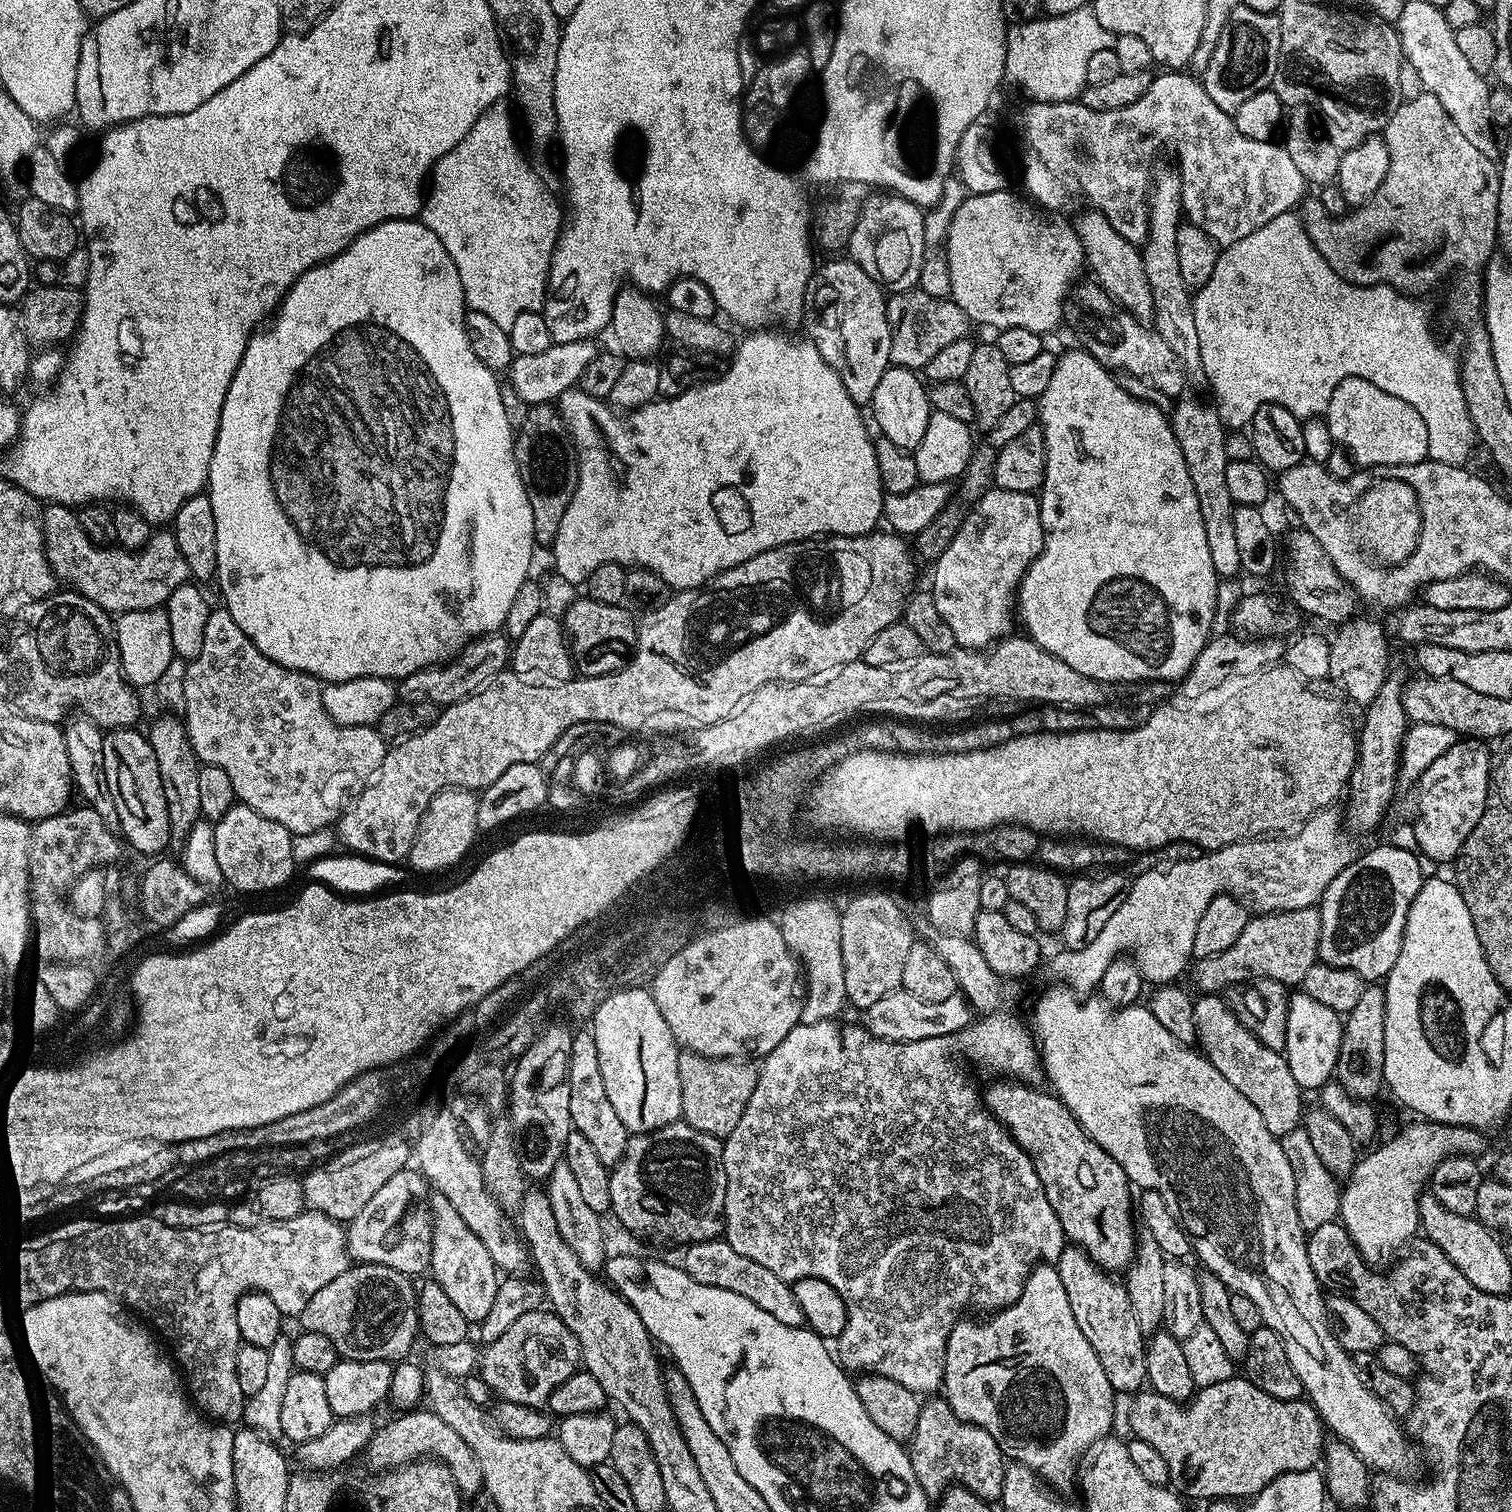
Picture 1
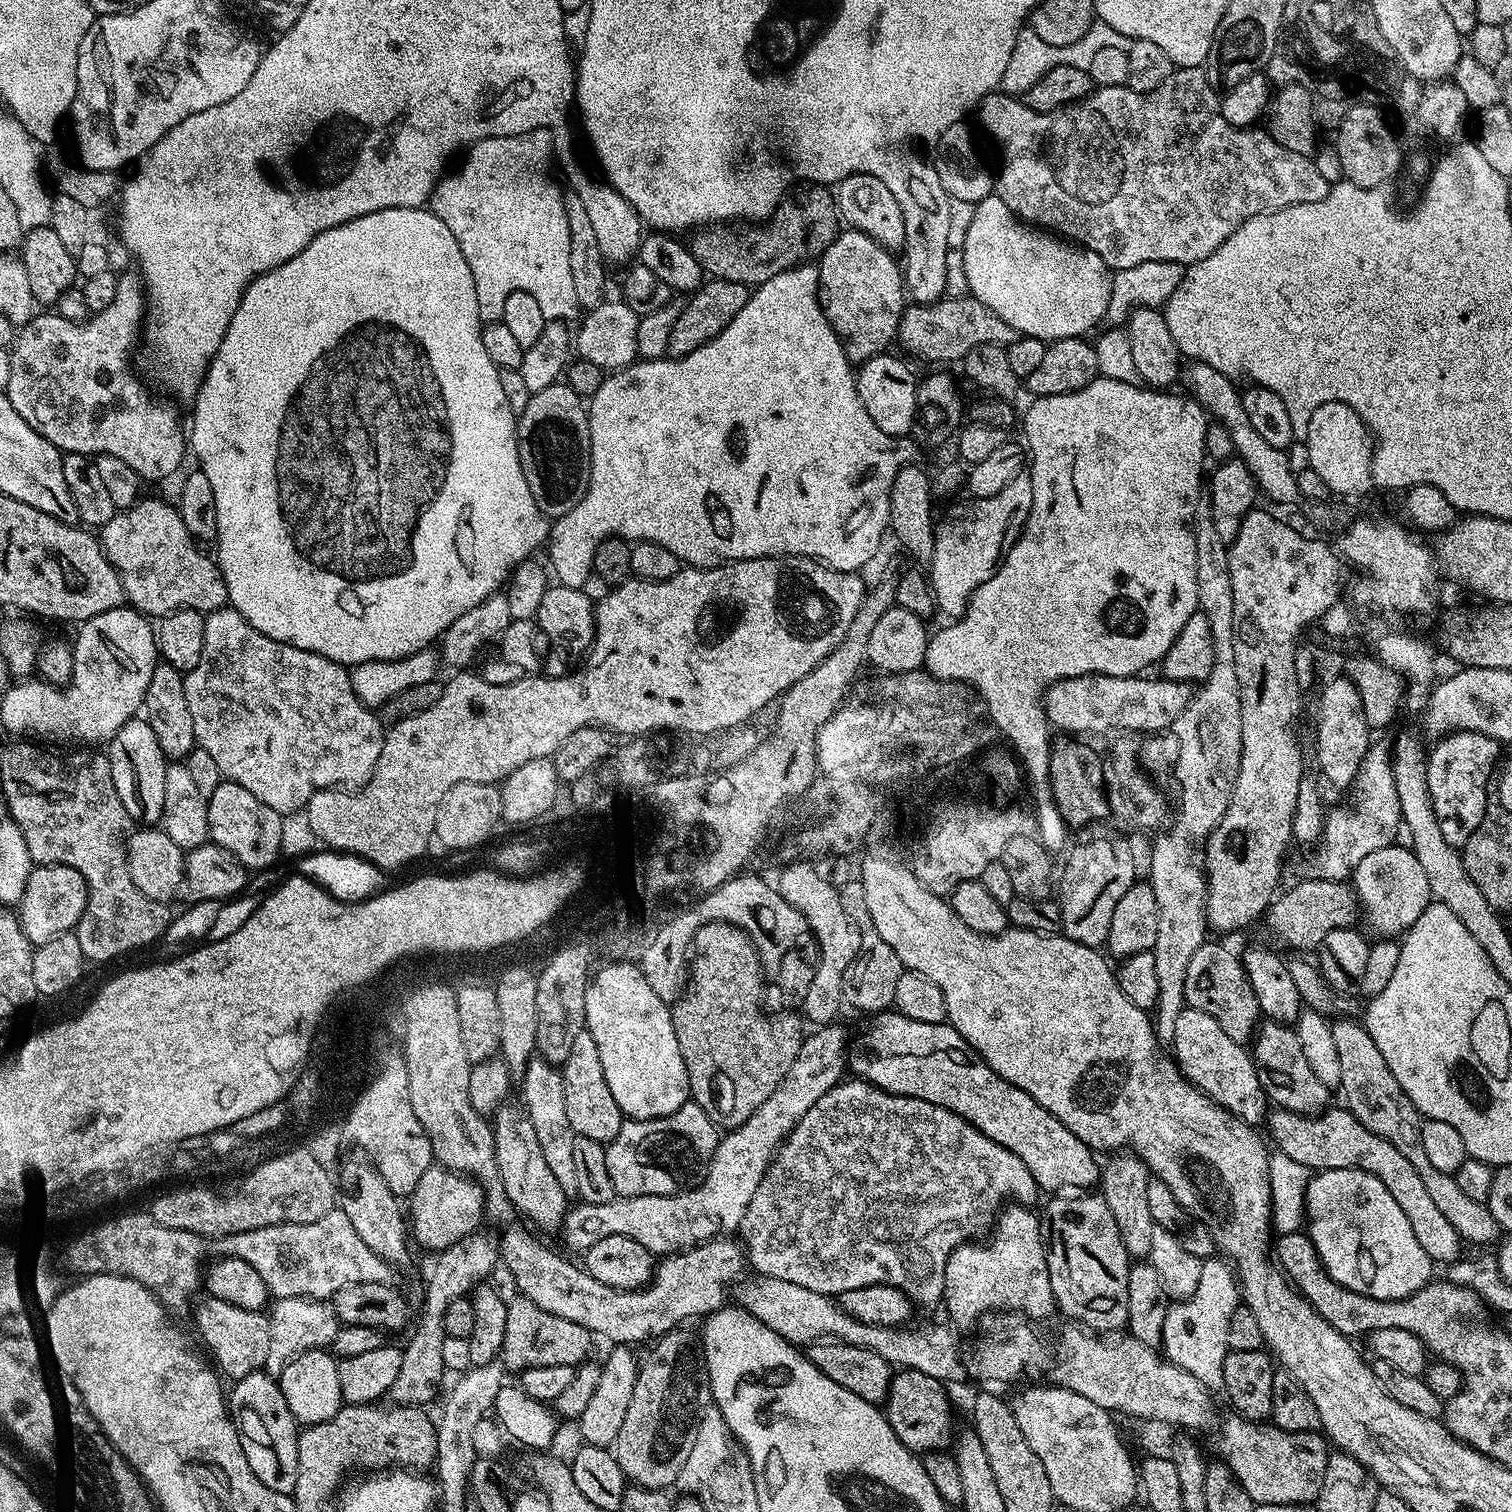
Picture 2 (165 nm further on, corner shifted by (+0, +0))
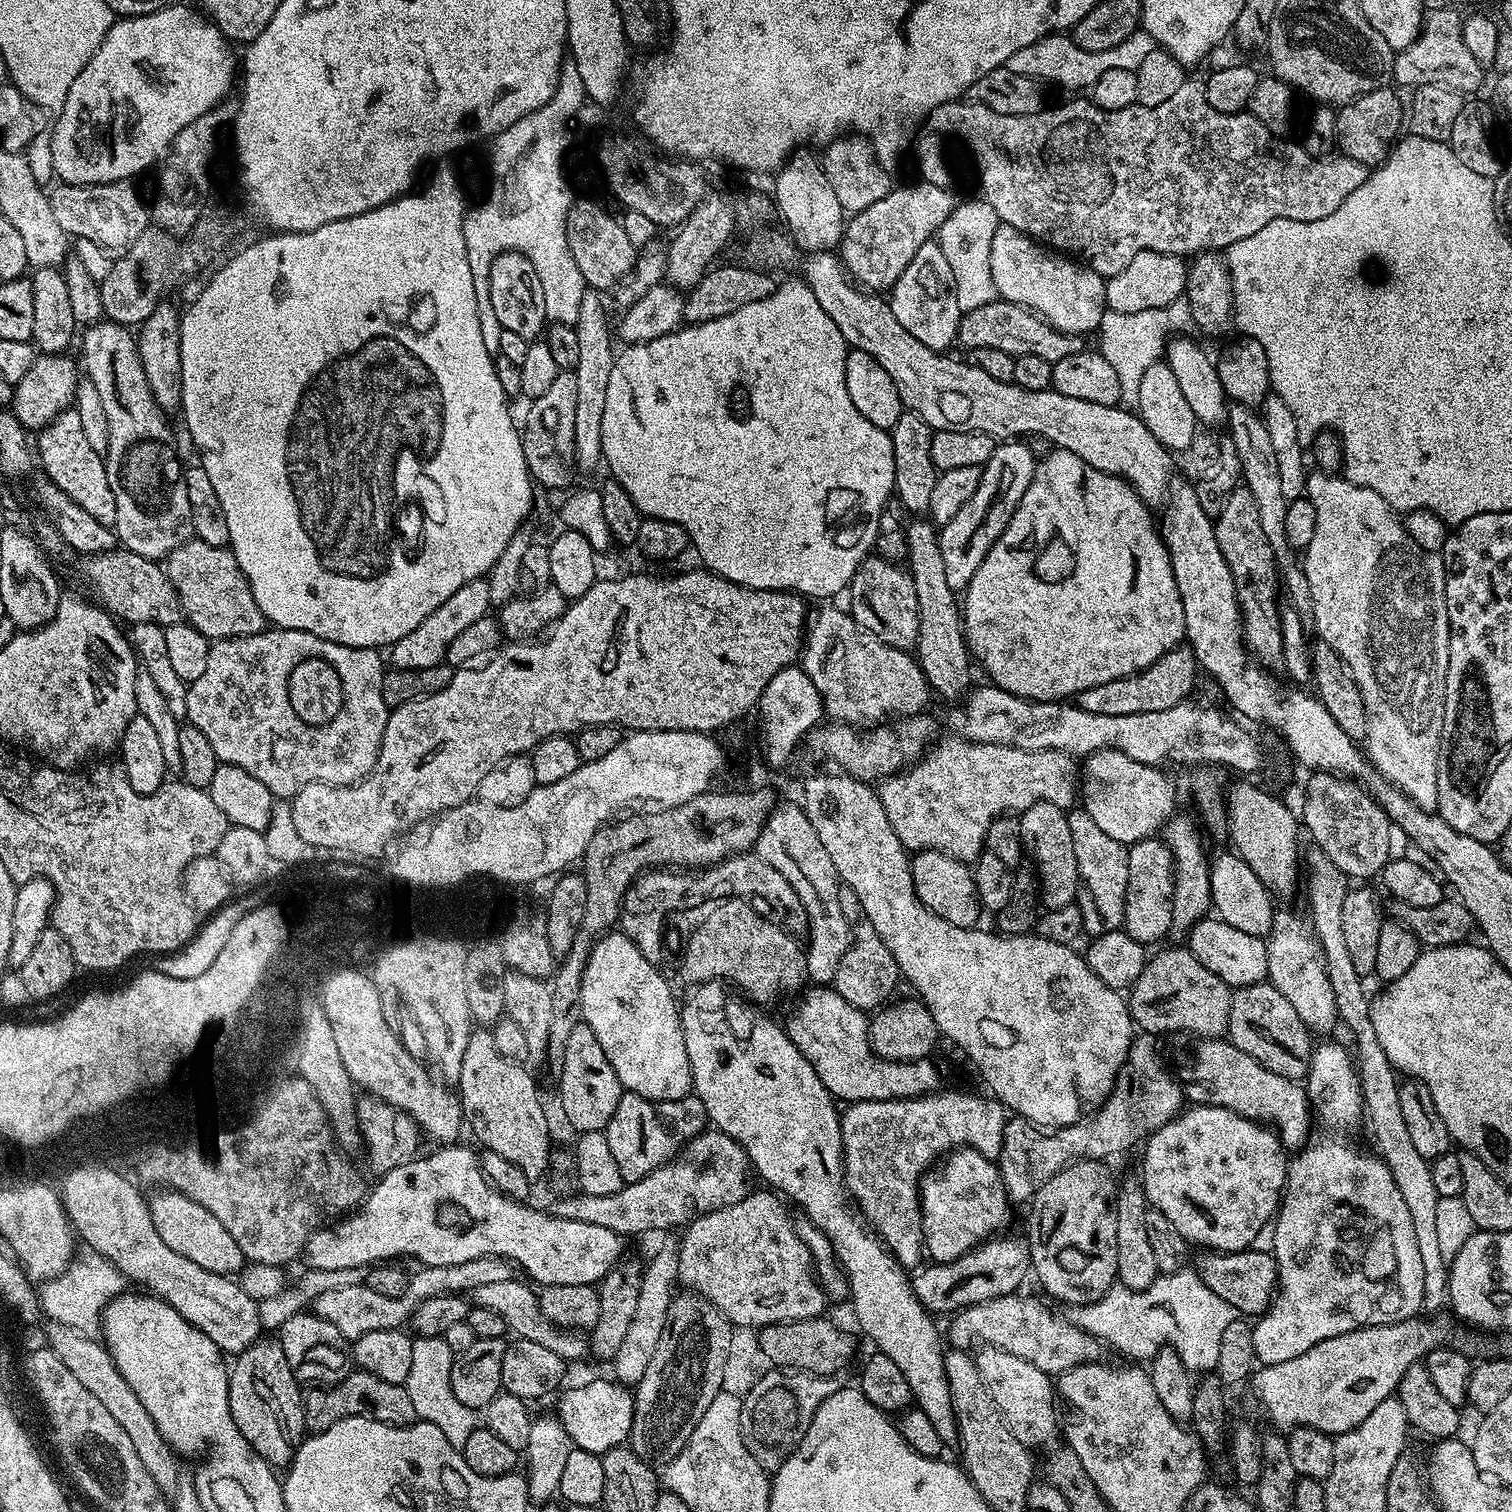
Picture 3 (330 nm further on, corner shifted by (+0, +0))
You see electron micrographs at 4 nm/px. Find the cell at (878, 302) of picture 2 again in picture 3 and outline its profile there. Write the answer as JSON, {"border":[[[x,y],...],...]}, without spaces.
{"border":[[[915,183],[905,188],[893,187],[886,198],[878,198],[874,206],[866,206],[866,210],[855,213],[845,223],[838,255],[859,287],[865,290],[891,290],[902,270],[910,266],[910,258],[918,254],[918,246],[933,239],[942,226],[951,221],[948,219],[956,208],[956,200],[951,196],[953,193],[933,184]]]}

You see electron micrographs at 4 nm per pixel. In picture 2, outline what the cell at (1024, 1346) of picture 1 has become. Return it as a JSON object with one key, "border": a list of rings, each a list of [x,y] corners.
{"border":[[[1013,1203],[999,1213],[987,1237],[988,1244],[969,1242],[952,1251],[946,1264],[943,1303],[948,1304],[953,1325],[972,1324],[983,1312],[995,1308],[1025,1312],[1032,1322],[1041,1322],[1057,1311],[1054,1290],[1050,1290],[1046,1232],[1041,1217],[1039,1220],[1032,1211],[1031,1207]]]}

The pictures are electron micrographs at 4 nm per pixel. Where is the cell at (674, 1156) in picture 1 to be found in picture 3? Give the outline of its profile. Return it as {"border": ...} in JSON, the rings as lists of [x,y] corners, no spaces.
{"border":[[[625,1092],[606,1129],[610,1151],[614,1154],[614,1162],[618,1162],[618,1170],[622,1170],[622,1178],[626,1182],[641,1180],[655,1168],[676,1159],[688,1141],[705,1131],[707,1120],[706,1110],[695,1094],[677,1100],[654,1101]]]}

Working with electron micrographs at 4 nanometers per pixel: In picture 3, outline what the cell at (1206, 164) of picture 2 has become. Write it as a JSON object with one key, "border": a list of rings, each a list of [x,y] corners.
{"border":[[[1185,79],[1184,84],[1162,106],[1142,106],[1134,103],[1126,109],[1104,110],[1092,103],[1091,99],[1072,100],[1069,104],[1060,104],[1057,108],[1045,107],[1042,112],[1025,116],[1007,116],[990,110],[990,106],[982,106],[967,98],[942,102],[929,114],[927,127],[941,137],[957,136],[968,143],[972,156],[976,159],[976,172],[980,175],[980,188],[984,191],[983,199],[996,211],[999,223],[1014,226],[1037,242],[1043,242],[1072,258],[1079,258],[1087,267],[1093,268],[1102,277],[1110,277],[1126,269],[1136,254],[1142,251],[1160,251],[1183,258],[1193,254],[1227,250],[1234,242],[1242,242],[1242,238],[1250,238],[1250,234],[1262,230],[1266,222],[1275,220],[1297,220],[1298,222],[1314,222],[1318,218],[1326,218],[1326,214],[1334,214],[1362,182],[1366,182],[1370,171],[1369,165],[1360,164],[1354,158],[1343,154],[1331,156],[1311,156],[1299,142],[1275,136],[1251,112],[1223,112],[1214,110],[1210,102],[1206,102],[1203,83],[1198,79]]]}

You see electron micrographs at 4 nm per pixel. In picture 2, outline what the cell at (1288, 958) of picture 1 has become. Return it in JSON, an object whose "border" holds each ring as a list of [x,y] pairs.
{"border":[[[1307,878],[1293,886],[1289,892],[1281,891],[1273,899],[1267,913],[1268,928],[1288,948],[1300,954],[1308,954],[1312,948],[1319,949],[1320,943],[1332,930],[1351,928],[1358,920],[1358,901],[1351,883],[1342,880],[1317,880]]]}

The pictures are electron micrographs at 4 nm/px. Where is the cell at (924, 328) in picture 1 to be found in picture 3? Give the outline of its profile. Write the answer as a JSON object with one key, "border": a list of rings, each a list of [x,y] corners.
{"border":[[[999,298],[986,302],[986,306],[978,306],[978,310],[963,313],[958,326],[958,344],[965,350],[989,348],[1002,350],[1015,357],[1038,354],[1038,358],[1046,358],[1046,362],[1053,365],[1070,354],[1085,351],[1084,342],[1079,336],[1071,336],[1068,332],[1058,330],[1032,309]]]}

